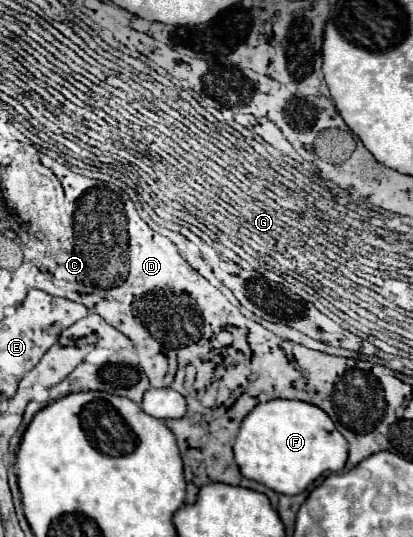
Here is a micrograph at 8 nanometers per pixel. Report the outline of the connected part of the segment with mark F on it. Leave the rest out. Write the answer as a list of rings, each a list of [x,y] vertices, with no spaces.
[[[273,399],[253,407],[235,439],[235,461],[247,479],[283,495],[305,491],[327,471],[341,471],[347,461],[347,441],[323,409],[305,401]]]

